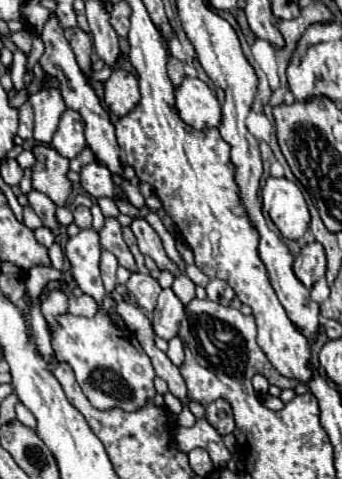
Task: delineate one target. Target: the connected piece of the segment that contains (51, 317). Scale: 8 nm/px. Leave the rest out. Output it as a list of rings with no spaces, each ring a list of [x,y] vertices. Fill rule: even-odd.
[[[50,290],[48,296],[42,300],[42,314],[48,322],[48,326],[52,328],[56,324],[56,316],[58,314],[66,314],[68,312],[68,298],[62,290]]]

